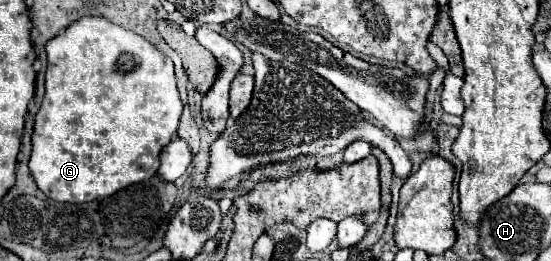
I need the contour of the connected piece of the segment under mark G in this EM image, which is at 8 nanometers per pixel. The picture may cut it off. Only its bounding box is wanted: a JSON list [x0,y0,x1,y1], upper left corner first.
[29,16,181,204]

